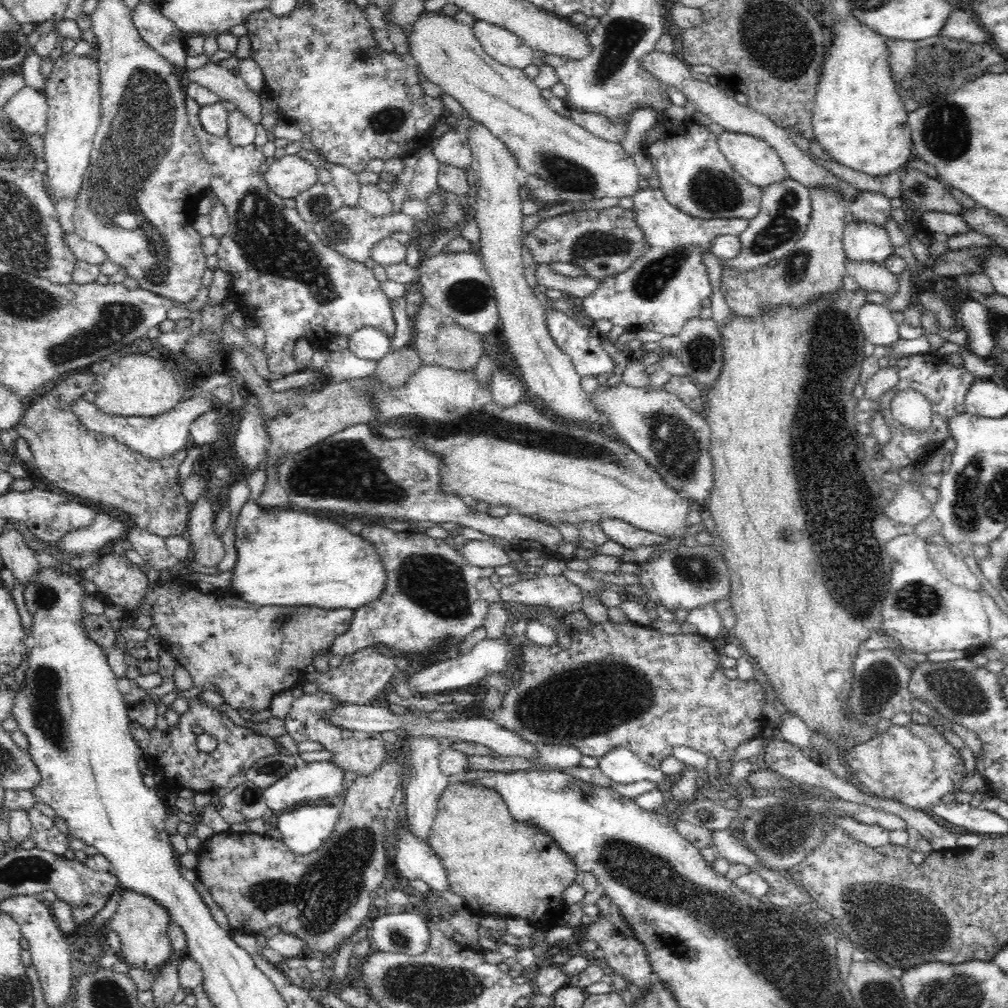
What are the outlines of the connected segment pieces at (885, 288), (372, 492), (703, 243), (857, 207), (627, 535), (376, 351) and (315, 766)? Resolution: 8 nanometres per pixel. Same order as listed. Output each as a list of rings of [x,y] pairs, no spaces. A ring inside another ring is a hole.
[[[848,259],[845,269],[847,274],[868,292],[881,292],[890,298],[898,292],[898,277],[884,265],[884,262],[871,263]]]
[[[366,424],[355,425],[325,440],[322,442],[314,444],[312,447],[302,450],[297,454],[292,455],[290,460],[286,460],[286,462],[282,462],[280,464],[280,468],[278,468],[278,477],[280,478],[280,486],[284,487],[287,490],[287,493],[290,497],[290,502],[296,506],[296,508],[303,508],[303,510],[314,510],[314,512],[344,512],[344,514],[364,514],[364,516],[382,516],[382,518],[386,518],[386,516],[390,516],[390,518],[394,518],[394,520],[399,520],[402,522],[409,522],[411,520],[416,520],[420,522],[420,520],[430,520],[430,522],[454,522],[457,525],[462,525],[464,527],[470,527],[474,530],[485,533],[489,536],[494,536],[496,538],[501,538],[509,542],[511,546],[514,547],[517,551],[524,550],[534,550],[539,551],[541,554],[550,556],[552,559],[556,560],[565,560],[568,559],[563,558],[563,556],[556,551],[556,548],[559,547],[559,544],[562,544],[565,540],[563,535],[557,530],[556,527],[550,527],[548,524],[545,524],[540,521],[532,520],[530,518],[526,518],[525,516],[520,516],[519,514],[509,514],[508,516],[490,516],[488,513],[479,513],[476,511],[476,507],[474,503],[470,503],[466,498],[462,496],[456,496],[455,494],[444,494],[439,490],[439,482],[440,476],[438,476],[438,460],[434,458],[434,456],[428,456],[426,452],[422,452],[420,448],[416,448],[412,442],[408,442],[408,440],[380,440],[379,437],[373,436],[370,428]]]
[[[641,189],[634,194],[634,219],[638,228],[644,232],[646,250],[624,272],[614,274],[598,283],[598,288],[586,298],[579,300],[585,315],[592,320],[610,320],[614,326],[623,326],[632,331],[653,330],[662,336],[676,336],[682,330],[684,323],[698,317],[702,310],[702,300],[712,294],[708,272],[702,260],[702,253],[710,250],[713,238],[730,234],[738,236],[746,230],[749,220],[733,219],[700,219],[687,215],[666,201],[660,189]]]
[[[862,192],[850,203],[850,212],[856,221],[868,221],[884,227],[893,208],[890,199],[880,192]]]
[[[612,518],[612,520],[600,520],[600,522],[606,537],[628,550],[634,550],[640,546],[663,545],[667,542],[666,537],[634,528],[623,520]]]
[[[362,327],[349,336],[349,349],[366,360],[380,360],[388,354],[392,340],[384,331],[374,327]]]
[[[313,761],[310,763],[298,763],[290,772],[286,772],[286,776],[282,776],[270,784],[267,789],[263,789],[263,797],[270,810],[280,812],[288,812],[302,805],[312,804],[316,800],[324,800],[324,798],[334,798],[346,794],[346,786],[343,786],[342,770],[338,765],[330,761]]]

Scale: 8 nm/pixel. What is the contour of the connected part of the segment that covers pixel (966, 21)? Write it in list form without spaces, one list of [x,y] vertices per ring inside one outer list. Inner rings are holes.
[[[964,7],[950,13],[940,35],[950,36],[954,40],[966,40],[975,45],[991,41],[990,35],[978,24],[974,11]]]

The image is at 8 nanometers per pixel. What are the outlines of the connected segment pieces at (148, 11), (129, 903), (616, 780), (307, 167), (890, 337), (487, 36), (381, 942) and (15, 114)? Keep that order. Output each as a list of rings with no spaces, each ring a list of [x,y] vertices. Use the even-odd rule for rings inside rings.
[[[142,1],[137,2],[136,8],[131,12],[131,19],[142,40],[177,70],[175,74],[186,94],[186,88],[190,84],[190,79],[186,77],[186,33],[179,31],[171,20]]]
[[[126,889],[122,890],[122,900],[118,909],[105,927],[118,933],[122,943],[122,950],[118,956],[127,963],[128,967],[136,967],[152,973],[164,966],[173,954],[172,944],[167,936],[171,922],[170,914],[164,906],[138,892]]]
[[[614,747],[609,750],[599,760],[598,766],[610,778],[612,784],[632,784],[640,780],[659,783],[666,775],[659,768],[649,767],[632,751],[624,747]]]
[[[286,154],[280,159],[270,160],[263,177],[271,193],[282,199],[294,199],[318,182],[316,172],[318,168],[307,160]]]
[[[867,302],[858,310],[858,321],[867,341],[888,347],[900,339],[898,324],[892,317],[892,311],[882,304]]]
[[[476,21],[472,28],[483,50],[499,64],[518,69],[532,64],[534,50],[513,32],[484,21]]]
[[[412,911],[380,914],[369,932],[372,949],[383,952],[402,952],[408,956],[423,954],[430,945],[431,935],[427,922]]]
[[[24,86],[8,99],[3,111],[25,134],[40,133],[47,121],[48,99],[40,90]]]

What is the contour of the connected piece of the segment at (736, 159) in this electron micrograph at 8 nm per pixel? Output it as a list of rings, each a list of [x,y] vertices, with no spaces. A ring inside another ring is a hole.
[[[724,131],[718,136],[718,147],[734,170],[754,186],[764,188],[789,178],[778,153],[757,136]]]

